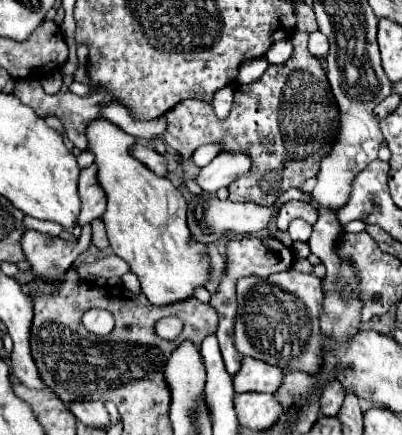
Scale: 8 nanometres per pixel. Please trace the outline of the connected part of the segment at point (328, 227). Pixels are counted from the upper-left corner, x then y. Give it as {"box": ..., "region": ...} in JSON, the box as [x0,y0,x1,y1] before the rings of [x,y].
{"box":[309,221,341,293],"region":[[[317,221],[313,225],[313,235],[309,239],[311,251],[327,267],[327,277],[323,281],[325,293],[335,287],[335,279],[337,279],[337,273],[341,269],[341,259],[339,259],[339,255],[335,251],[335,239],[337,239],[339,231],[341,231],[339,221]]]}

